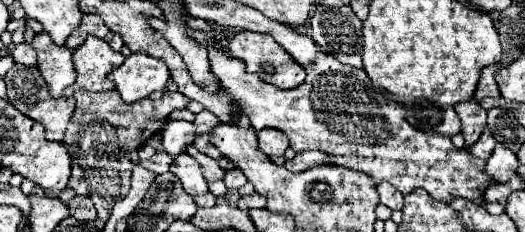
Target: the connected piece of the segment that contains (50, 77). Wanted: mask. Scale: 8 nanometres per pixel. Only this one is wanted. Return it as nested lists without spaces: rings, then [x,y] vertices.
[[[47,33],[35,35],[35,41],[31,45],[37,51],[37,67],[49,87],[51,97],[59,99],[63,89],[75,83],[71,51],[67,47],[55,45]]]

